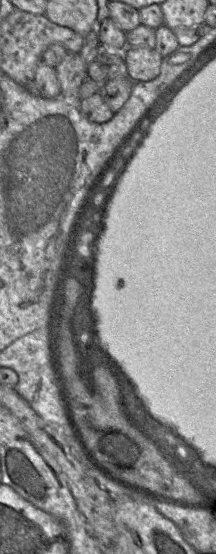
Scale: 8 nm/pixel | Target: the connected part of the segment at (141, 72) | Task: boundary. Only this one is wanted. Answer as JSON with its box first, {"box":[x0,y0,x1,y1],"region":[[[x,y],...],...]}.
{"box":[124,47,162,82],"region":[[[127,47],[124,50],[127,77],[134,82],[145,82],[156,78],[160,73],[162,59],[155,48]]]}

